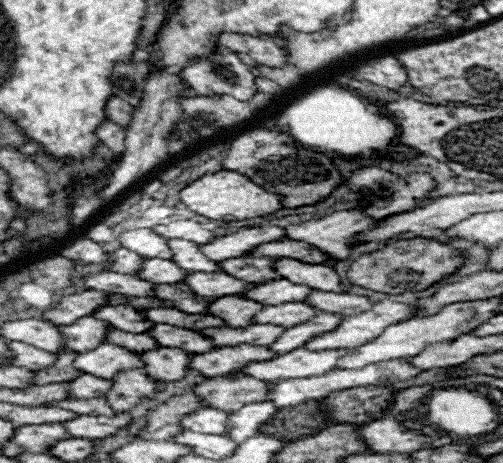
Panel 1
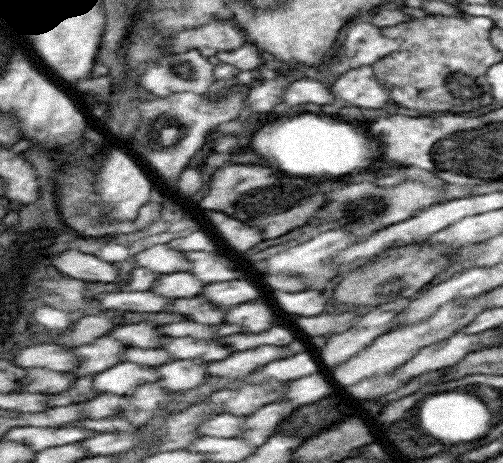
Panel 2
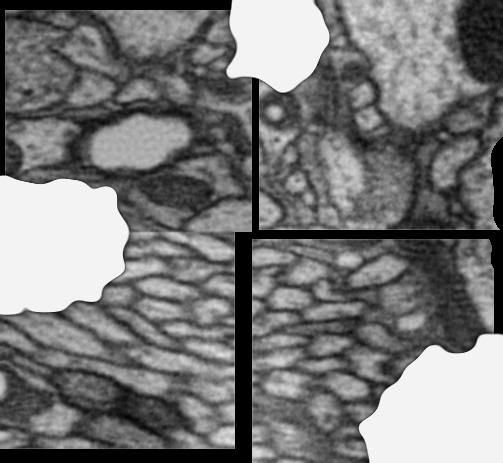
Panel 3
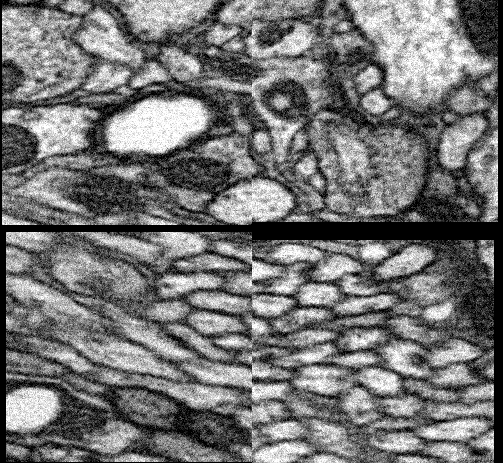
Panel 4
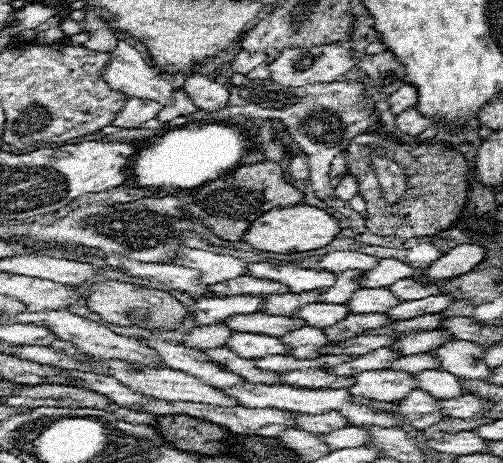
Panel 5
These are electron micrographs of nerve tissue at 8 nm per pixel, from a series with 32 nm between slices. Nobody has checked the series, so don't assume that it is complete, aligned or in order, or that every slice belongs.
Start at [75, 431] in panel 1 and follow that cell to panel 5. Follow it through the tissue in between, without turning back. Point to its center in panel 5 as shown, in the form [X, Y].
[469, 443]

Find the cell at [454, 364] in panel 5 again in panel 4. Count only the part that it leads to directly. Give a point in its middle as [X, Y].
[405, 358]

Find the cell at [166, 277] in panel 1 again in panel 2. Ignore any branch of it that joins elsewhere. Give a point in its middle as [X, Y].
[183, 286]

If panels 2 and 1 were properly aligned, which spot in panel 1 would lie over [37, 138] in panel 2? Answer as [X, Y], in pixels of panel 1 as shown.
[47, 142]

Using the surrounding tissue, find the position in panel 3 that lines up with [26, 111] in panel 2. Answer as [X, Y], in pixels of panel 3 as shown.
[444, 106]

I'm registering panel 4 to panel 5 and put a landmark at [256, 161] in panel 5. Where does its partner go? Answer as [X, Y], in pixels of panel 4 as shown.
[224, 133]

